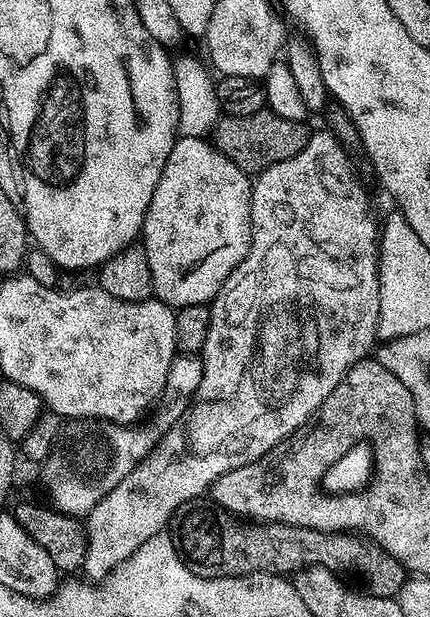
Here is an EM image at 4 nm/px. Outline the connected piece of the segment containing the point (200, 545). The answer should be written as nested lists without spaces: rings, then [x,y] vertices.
[[[194,499],[179,506],[171,522],[175,544],[185,566],[201,577],[242,577],[252,573],[292,575],[316,565],[334,571],[355,565],[365,575],[372,596],[391,598],[396,598],[407,579],[407,571],[395,555],[352,532],[324,533],[311,527],[276,523],[261,523],[253,527],[257,529],[240,529],[233,525],[230,514],[218,511],[212,504],[201,503]]]

